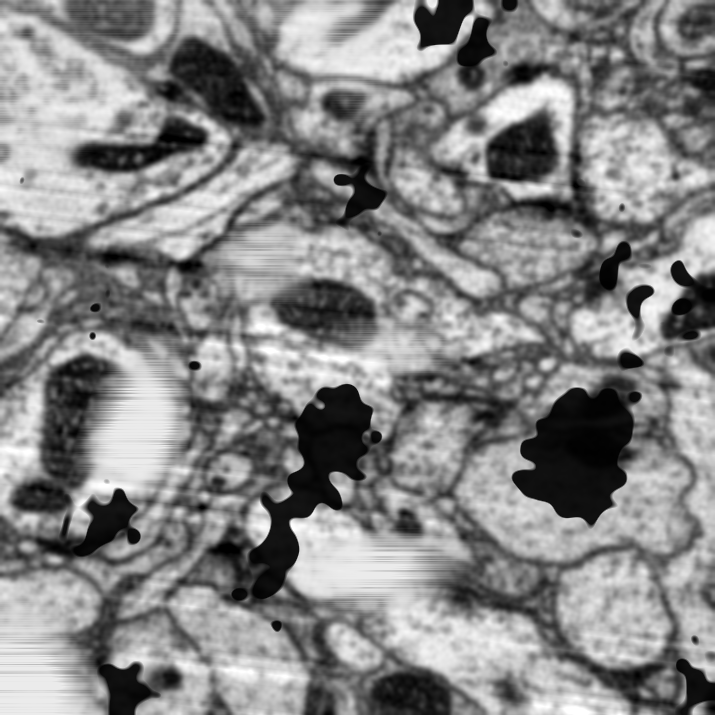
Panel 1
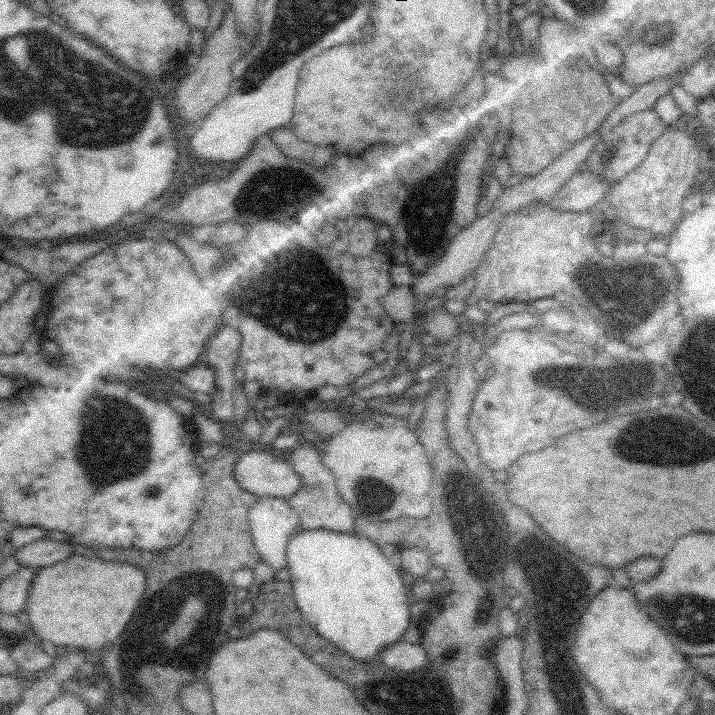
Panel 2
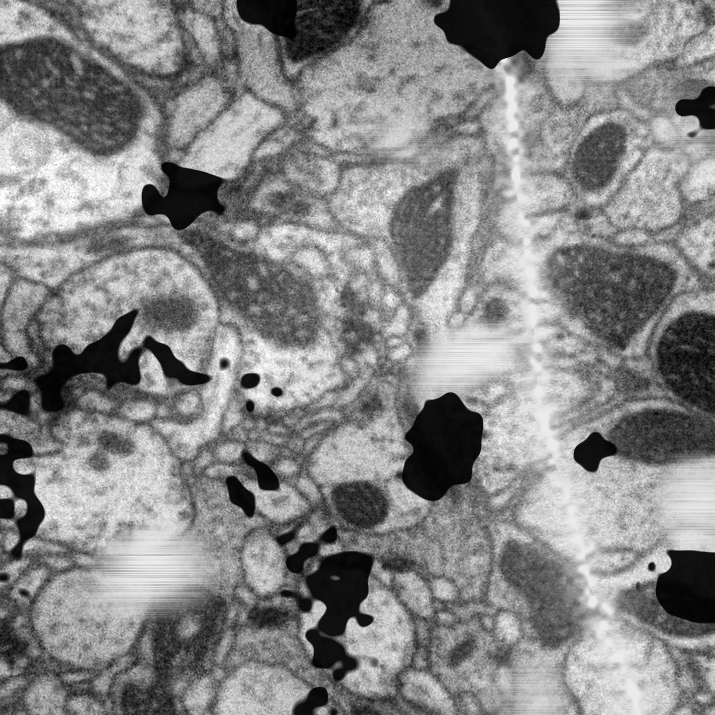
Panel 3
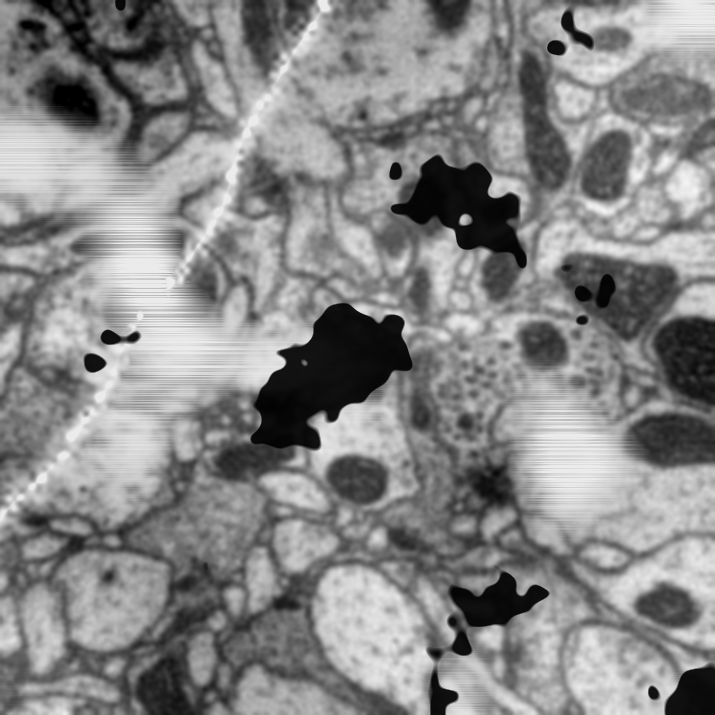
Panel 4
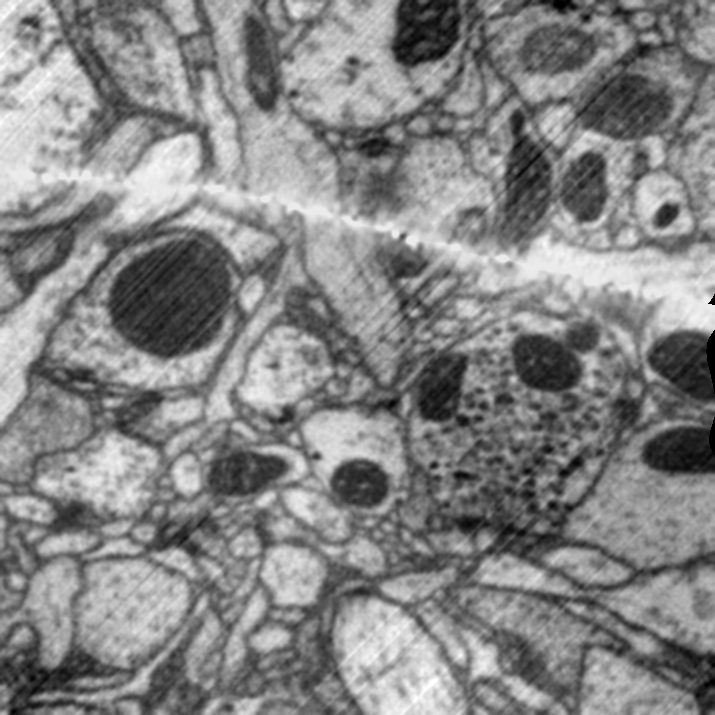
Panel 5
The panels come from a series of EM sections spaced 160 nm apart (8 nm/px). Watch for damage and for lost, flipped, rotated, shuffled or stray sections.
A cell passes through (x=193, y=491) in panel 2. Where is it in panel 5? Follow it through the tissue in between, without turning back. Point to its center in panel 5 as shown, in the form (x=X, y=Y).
(x=112, y=476)

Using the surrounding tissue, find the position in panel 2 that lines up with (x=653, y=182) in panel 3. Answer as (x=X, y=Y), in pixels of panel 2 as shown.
(x=662, y=187)

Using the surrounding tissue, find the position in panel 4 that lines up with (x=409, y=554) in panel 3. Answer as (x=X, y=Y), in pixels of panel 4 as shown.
(x=412, y=535)

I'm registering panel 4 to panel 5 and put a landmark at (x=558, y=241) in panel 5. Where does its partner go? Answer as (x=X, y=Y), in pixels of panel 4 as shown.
(x=575, y=232)

